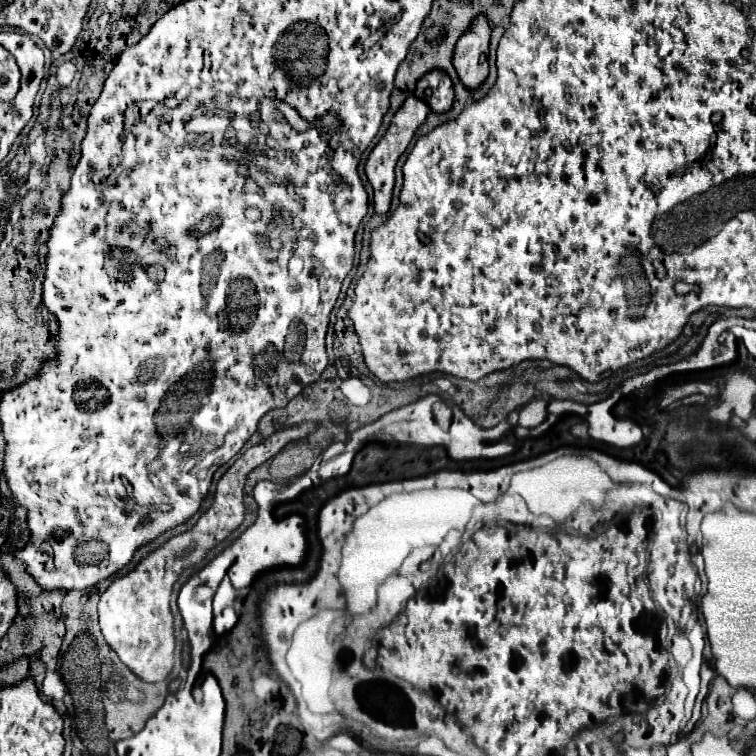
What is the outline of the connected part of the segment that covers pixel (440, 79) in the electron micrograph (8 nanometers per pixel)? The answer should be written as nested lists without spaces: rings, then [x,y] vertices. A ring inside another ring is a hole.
[[[431,70],[417,82],[415,96],[427,102],[433,112],[447,112],[453,104],[451,78],[441,70]]]

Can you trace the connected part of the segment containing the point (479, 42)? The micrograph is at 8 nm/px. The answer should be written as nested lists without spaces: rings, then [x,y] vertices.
[[[479,14],[473,18],[471,26],[461,34],[455,46],[453,66],[467,88],[477,88],[489,74],[487,50],[489,50],[491,26],[489,20]]]

